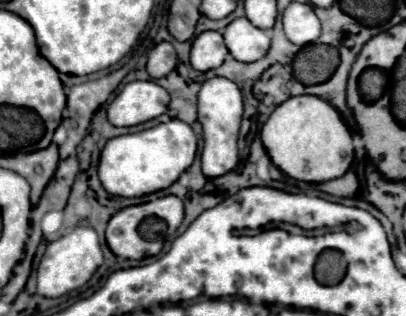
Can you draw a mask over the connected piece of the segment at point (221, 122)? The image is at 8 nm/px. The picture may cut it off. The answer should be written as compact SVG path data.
M212 78L202 84L198 92L198 122L202 124L204 132L202 172L206 178L218 178L238 164L238 130L242 112L244 112L242 92L232 80Z

